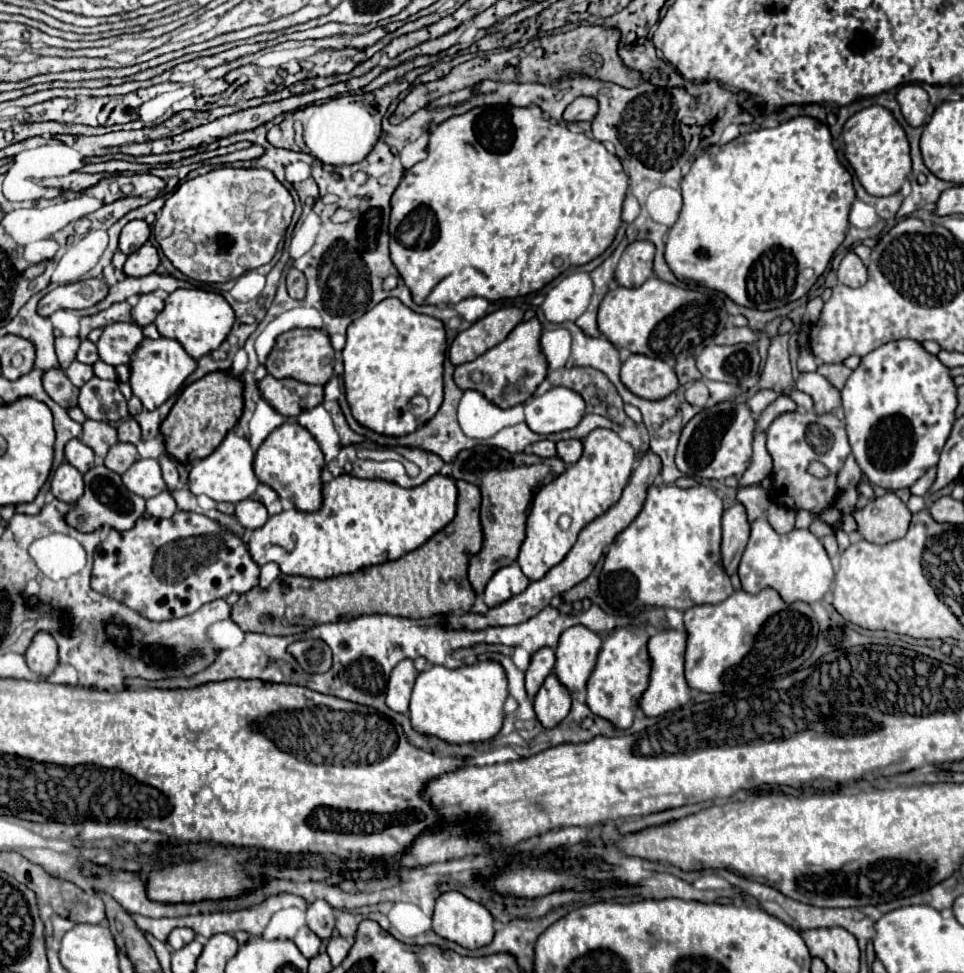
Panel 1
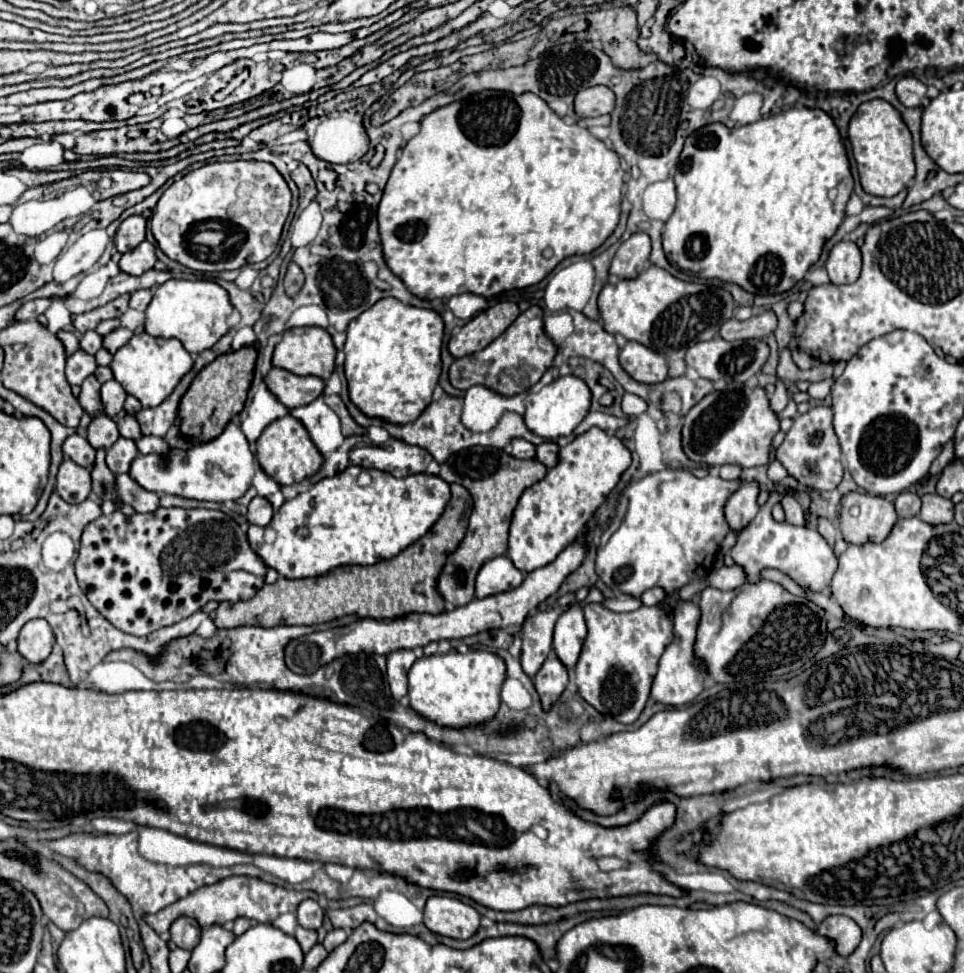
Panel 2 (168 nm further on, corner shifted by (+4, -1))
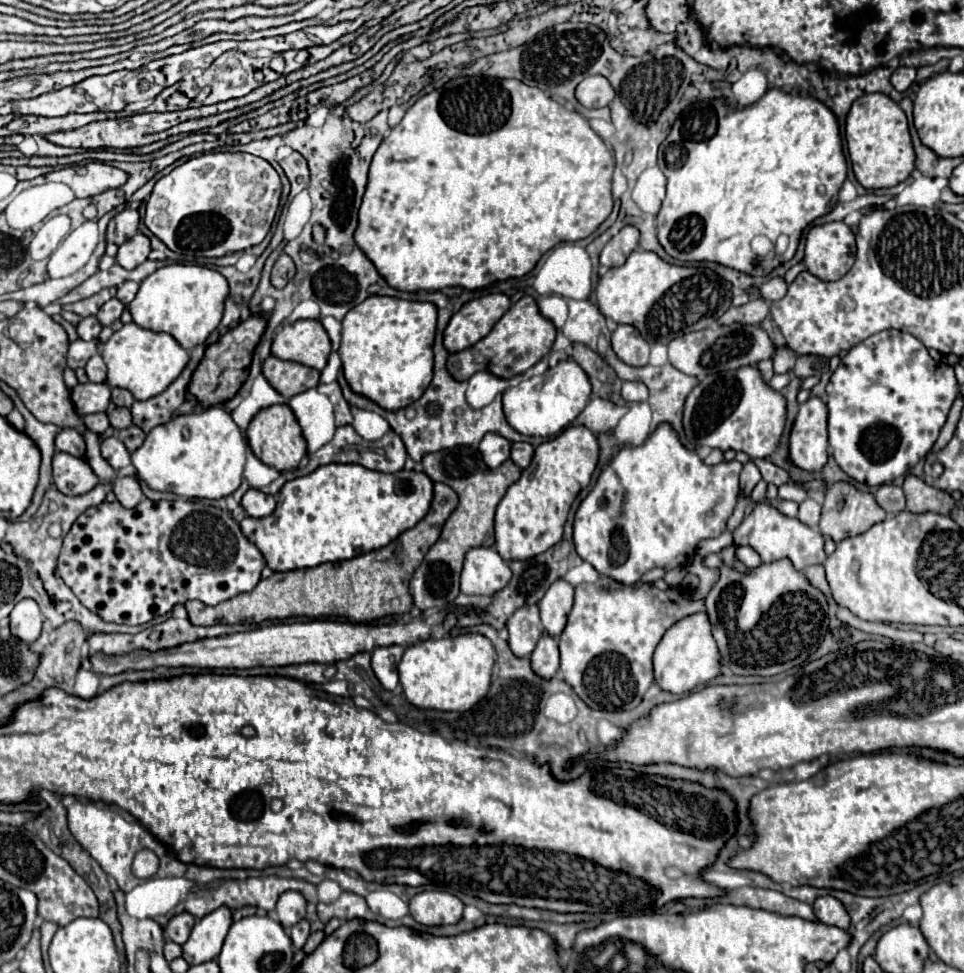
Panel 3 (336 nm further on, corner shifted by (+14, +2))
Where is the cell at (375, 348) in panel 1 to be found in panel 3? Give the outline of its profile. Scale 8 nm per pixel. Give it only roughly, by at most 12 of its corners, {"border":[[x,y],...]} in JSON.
{"border":[[370,296],[342,320],[352,392],[396,412],[432,380],[436,306]]}

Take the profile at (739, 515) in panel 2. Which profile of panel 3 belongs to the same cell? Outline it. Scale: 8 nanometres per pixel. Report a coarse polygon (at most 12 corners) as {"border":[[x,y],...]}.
{"border":[[754,462],[744,464],[740,474],[740,494],[748,496],[760,482]]}

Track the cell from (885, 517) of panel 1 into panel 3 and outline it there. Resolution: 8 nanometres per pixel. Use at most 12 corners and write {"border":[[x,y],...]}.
{"border":[[850,482],[826,492],[820,530],[834,542],[888,514]]}

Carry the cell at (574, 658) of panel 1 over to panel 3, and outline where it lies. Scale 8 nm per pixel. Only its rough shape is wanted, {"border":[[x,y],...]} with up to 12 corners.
{"border":[[556,580],[538,602],[548,636],[564,632],[574,588]]}

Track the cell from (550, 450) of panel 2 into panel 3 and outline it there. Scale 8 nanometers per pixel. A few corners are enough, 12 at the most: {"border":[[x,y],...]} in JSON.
{"border":[[514,442],[512,456],[520,468],[528,468],[534,458],[534,446]]}

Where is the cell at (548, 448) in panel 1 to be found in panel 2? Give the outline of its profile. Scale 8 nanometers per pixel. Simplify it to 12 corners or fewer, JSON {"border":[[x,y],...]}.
{"border":[[512,439],[506,451],[516,459],[534,459],[536,447],[526,439]]}

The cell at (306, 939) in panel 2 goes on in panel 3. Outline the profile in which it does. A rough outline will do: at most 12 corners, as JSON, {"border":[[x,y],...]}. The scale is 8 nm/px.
{"border":[[308,920],[290,930],[290,940],[296,950],[304,946],[310,936]]}

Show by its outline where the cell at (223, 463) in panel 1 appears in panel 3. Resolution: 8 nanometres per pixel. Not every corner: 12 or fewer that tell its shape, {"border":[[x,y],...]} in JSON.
{"border":[[220,406],[154,428],[132,454],[152,490],[226,498],[246,442]]}

